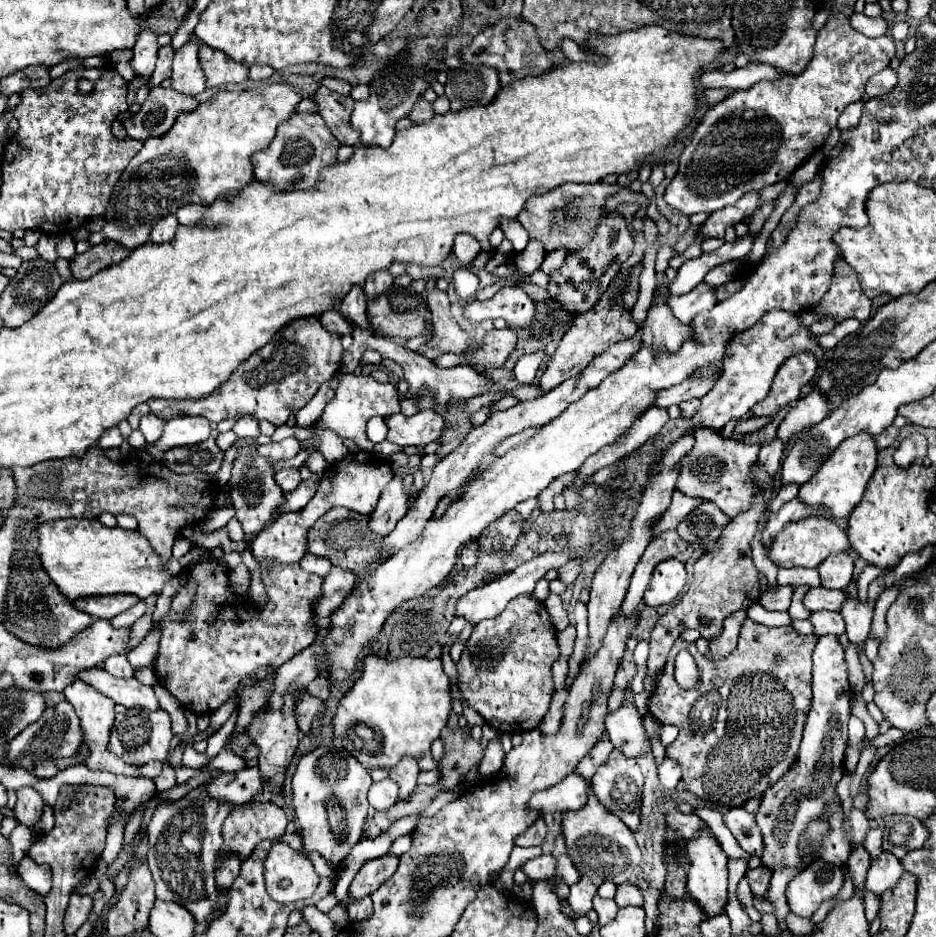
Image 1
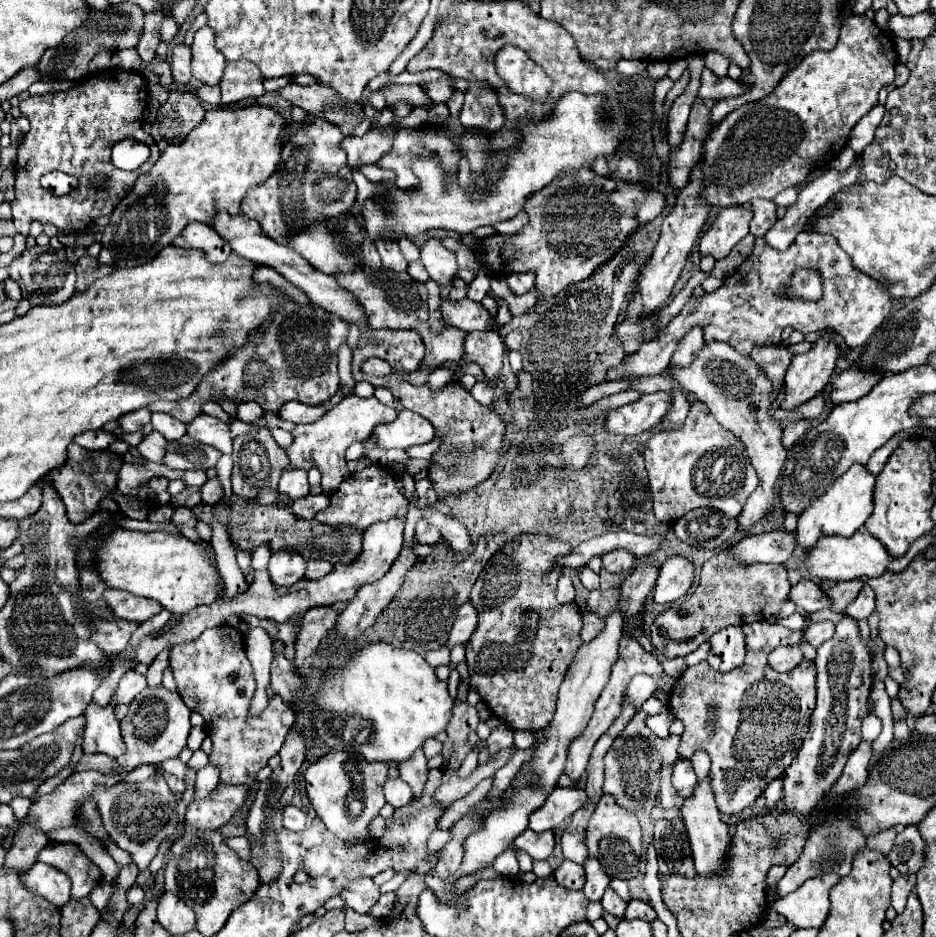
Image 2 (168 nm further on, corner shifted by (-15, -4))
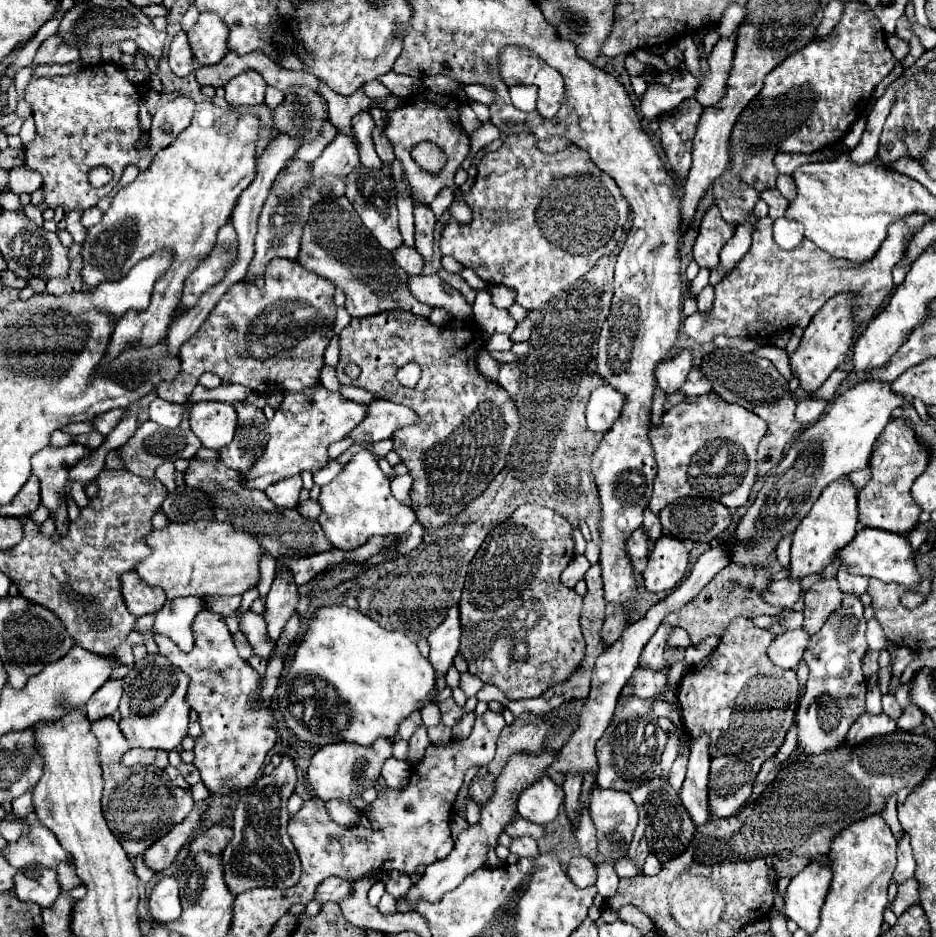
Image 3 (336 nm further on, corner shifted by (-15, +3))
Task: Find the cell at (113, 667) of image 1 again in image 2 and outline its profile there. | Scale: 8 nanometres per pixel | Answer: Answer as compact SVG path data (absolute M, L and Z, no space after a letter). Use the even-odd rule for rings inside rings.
M128 671L122 679L120 679L120 683L118 683L118 689L116 689L116 693L114 693L114 697L112 697L112 705L118 705L118 703L130 703L142 689L146 687L146 675L142 675L142 673L138 673L138 671Z

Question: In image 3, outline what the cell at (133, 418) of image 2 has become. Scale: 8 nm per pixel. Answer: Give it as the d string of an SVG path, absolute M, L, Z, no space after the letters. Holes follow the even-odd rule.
M120 408L120 410L110 410L110 412L106 412L106 414L102 414L100 418L94 418L92 420L92 426L94 426L94 432L98 432L98 434L102 434L102 436L106 436L118 422L120 422L120 416L124 414L122 412L124 408Z

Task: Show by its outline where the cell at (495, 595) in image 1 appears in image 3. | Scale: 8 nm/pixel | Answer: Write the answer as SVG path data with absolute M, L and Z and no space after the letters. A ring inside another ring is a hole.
M450 606L446 618L440 626L432 630L434 634L428 636L430 644L430 664L436 670L436 676L444 676L452 666L454 656L458 654L460 644L460 614L458 606Z

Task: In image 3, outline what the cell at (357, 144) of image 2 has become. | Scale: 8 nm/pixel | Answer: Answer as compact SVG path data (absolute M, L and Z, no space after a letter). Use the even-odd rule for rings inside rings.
M336 136L322 152L318 160L310 164L312 178L322 178L324 174L334 174L334 176L348 176L352 168L360 164L358 158L358 148L356 144L346 138L346 136Z

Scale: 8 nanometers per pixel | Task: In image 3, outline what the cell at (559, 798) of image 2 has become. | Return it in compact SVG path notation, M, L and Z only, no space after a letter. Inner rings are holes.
M542 778L540 782L528 786L524 794L518 796L516 812L536 824L548 824L556 820L558 808L564 800L564 792L550 778Z

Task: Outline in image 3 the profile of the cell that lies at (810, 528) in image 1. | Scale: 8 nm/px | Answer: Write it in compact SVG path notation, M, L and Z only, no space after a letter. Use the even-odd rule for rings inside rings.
M862 528L856 534L856 538L850 544L846 544L846 548L840 550L838 560L840 564L848 568L850 574L878 578L882 582L896 582L908 588L916 588L916 584L920 584L920 574L916 568L916 554L908 538L900 534L890 534L890 532L874 530L874 528Z

